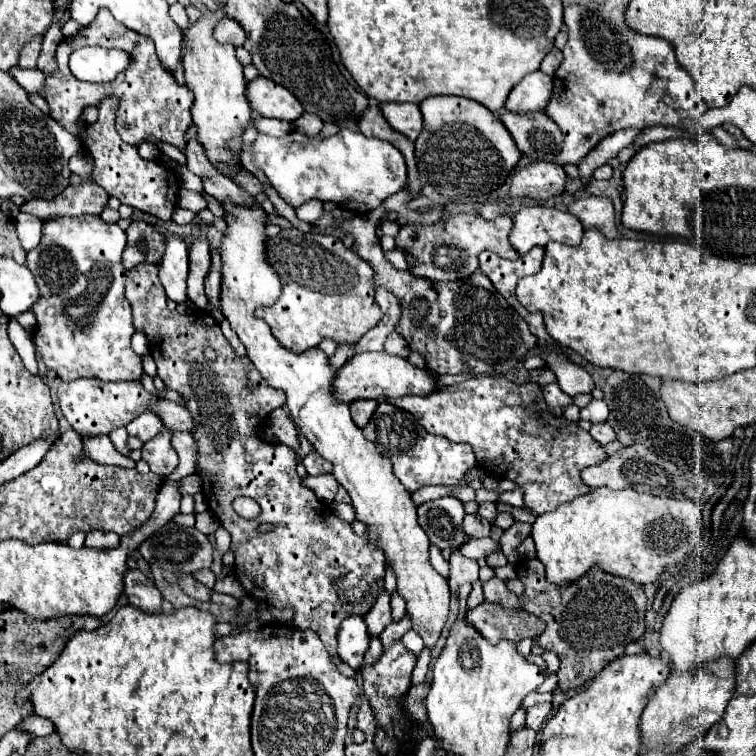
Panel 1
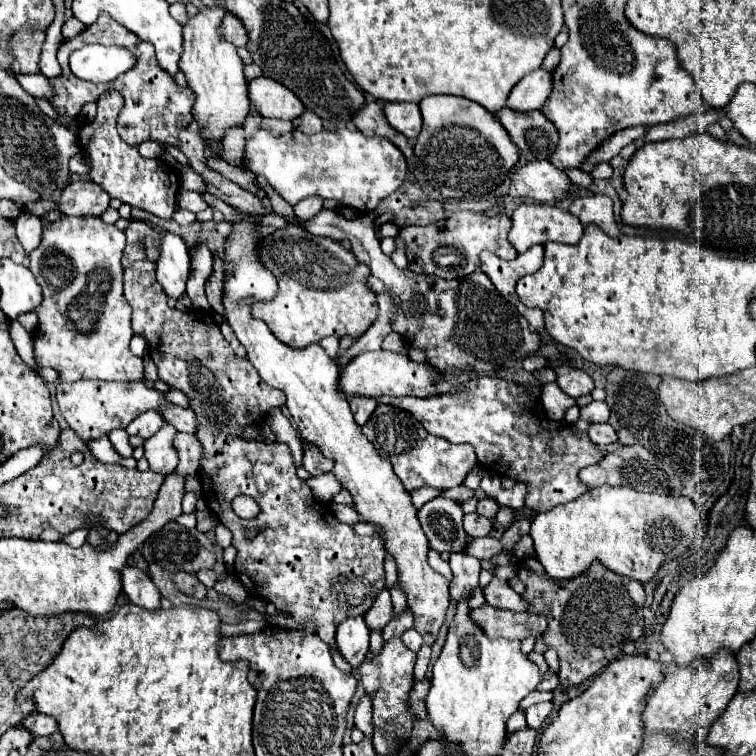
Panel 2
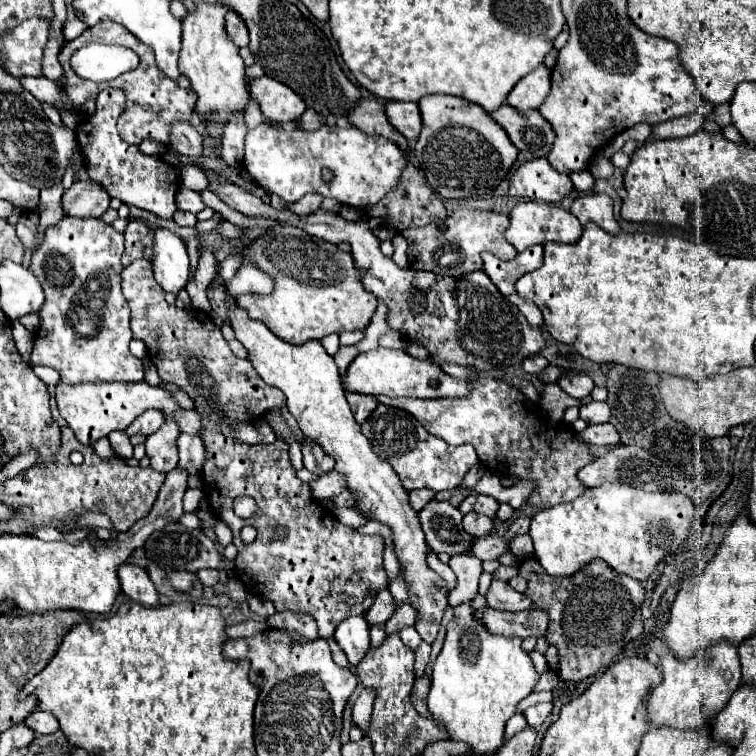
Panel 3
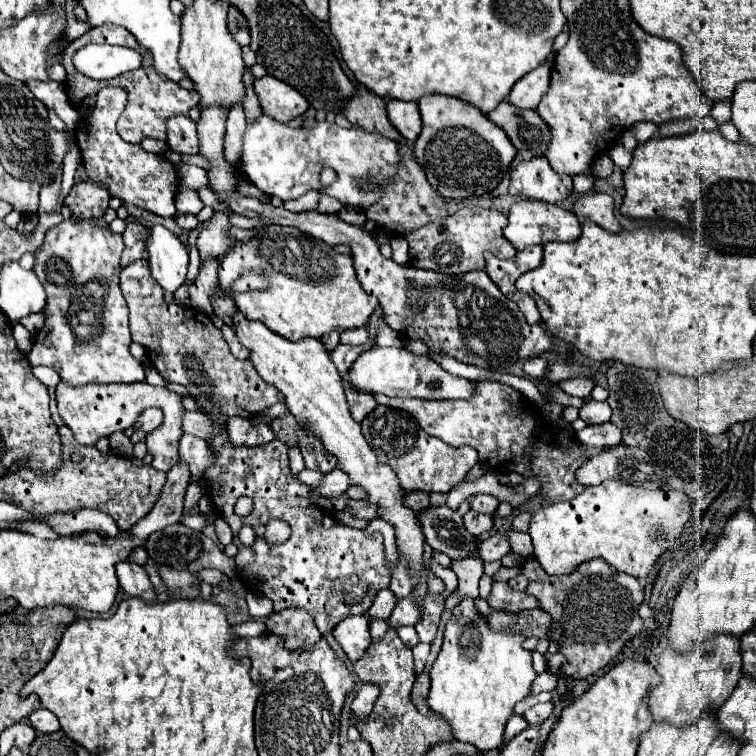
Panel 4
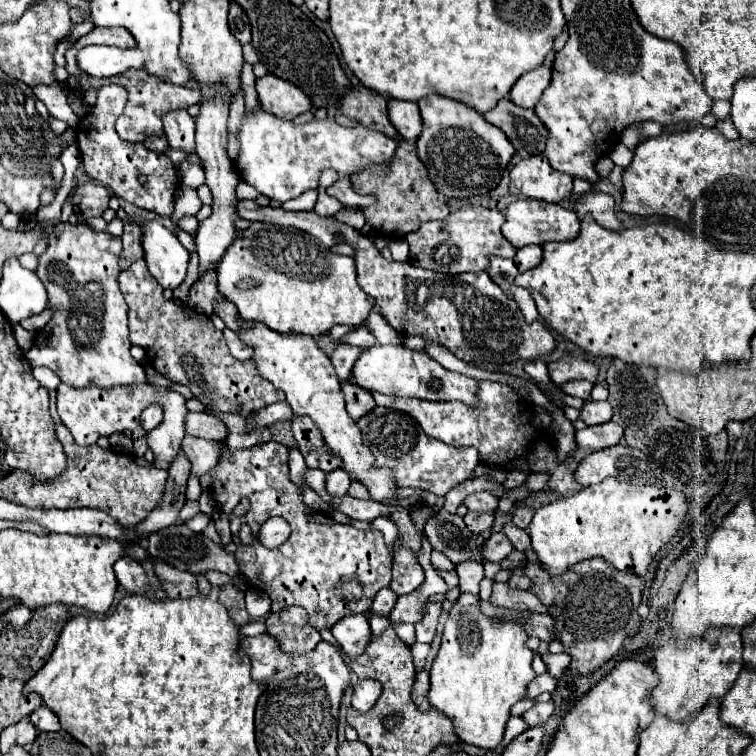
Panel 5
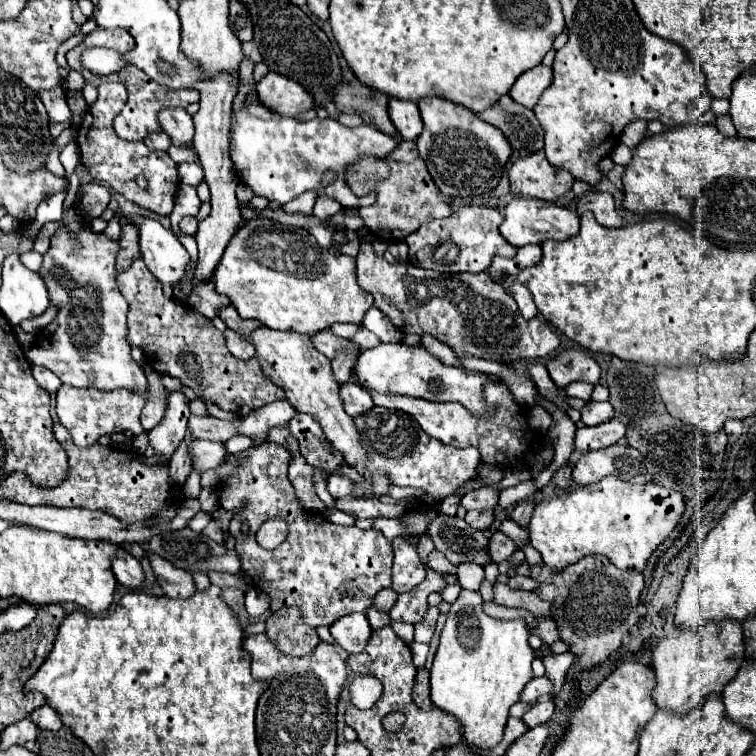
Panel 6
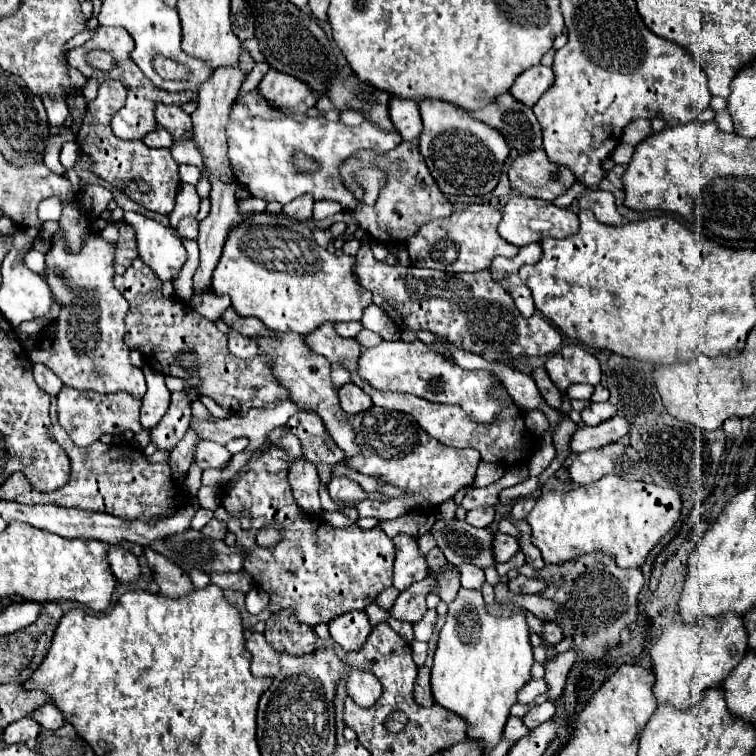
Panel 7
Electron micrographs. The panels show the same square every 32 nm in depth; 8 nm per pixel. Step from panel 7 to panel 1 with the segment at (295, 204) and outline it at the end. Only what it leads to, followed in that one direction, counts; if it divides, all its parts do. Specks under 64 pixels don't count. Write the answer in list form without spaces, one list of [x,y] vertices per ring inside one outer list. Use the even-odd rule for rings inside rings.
[[[308,200],[308,202],[304,202],[296,208],[296,216],[304,222],[316,220],[316,216],[320,216],[320,212],[322,212],[322,202],[320,200]]]

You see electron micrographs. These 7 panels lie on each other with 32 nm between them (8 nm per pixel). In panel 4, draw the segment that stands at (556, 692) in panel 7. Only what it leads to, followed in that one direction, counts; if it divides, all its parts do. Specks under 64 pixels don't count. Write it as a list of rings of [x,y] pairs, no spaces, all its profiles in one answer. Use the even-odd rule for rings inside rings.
[[[544,654],[546,662],[548,662],[548,670],[554,674],[554,676],[560,676],[562,674],[562,666],[566,664],[566,656],[564,654]]]

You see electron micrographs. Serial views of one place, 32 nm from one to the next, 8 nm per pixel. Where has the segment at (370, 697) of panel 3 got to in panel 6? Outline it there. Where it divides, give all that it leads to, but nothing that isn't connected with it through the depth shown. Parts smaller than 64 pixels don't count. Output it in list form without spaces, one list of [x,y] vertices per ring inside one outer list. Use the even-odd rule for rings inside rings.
[[[354,674],[350,682],[350,698],[352,704],[366,710],[370,708],[382,694],[382,684],[374,676],[366,674]]]

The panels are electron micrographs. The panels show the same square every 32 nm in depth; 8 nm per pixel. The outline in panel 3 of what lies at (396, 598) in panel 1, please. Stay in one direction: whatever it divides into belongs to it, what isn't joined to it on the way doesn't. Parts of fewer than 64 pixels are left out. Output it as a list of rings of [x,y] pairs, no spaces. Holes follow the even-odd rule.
[[[400,570],[400,572],[398,572],[398,576],[390,582],[388,590],[392,592],[392,596],[394,596],[394,602],[396,602],[396,604],[402,604],[402,602],[408,598],[408,582],[406,582],[406,578],[404,578],[404,572],[402,572],[402,570]]]

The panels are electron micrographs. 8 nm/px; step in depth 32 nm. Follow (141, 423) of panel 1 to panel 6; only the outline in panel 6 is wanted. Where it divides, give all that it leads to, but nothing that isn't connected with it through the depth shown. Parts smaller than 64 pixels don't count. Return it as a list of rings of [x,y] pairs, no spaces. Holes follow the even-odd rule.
[[[144,368],[144,374],[148,378],[148,400],[146,406],[142,408],[142,426],[144,430],[152,430],[164,416],[166,406],[168,406],[168,390],[162,384],[162,374],[158,374],[152,368]]]

